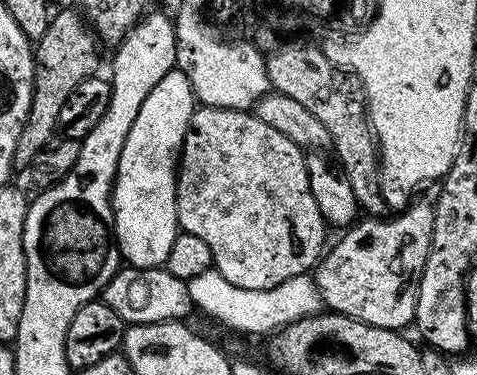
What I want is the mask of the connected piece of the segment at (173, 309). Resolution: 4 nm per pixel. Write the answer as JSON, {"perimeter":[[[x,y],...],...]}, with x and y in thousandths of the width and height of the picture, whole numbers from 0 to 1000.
{"perimeter":[[[256,712],[210,781],[212,805],[241,827],[270,869],[375,859],[407,829],[392,747],[365,739],[344,712]]]}

